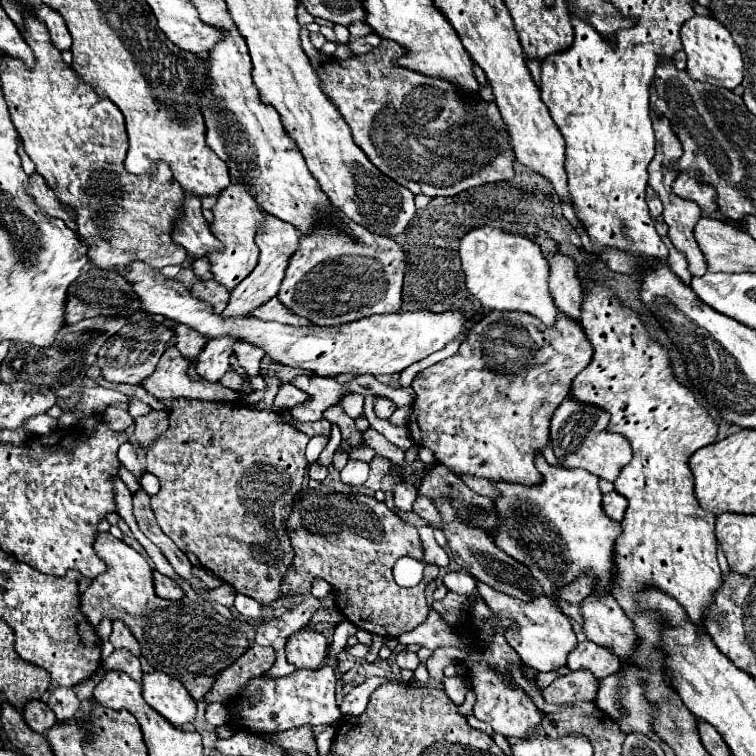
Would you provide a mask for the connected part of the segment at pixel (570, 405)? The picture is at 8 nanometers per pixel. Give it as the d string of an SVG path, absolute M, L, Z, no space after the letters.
M565 398L561 408L557 408L557 412L551 420L551 428L549 428L551 446L559 460L559 466L583 468L583 470L589 470L591 474L595 474L597 478L615 482L619 472L631 460L631 444L619 434L609 434L607 424L609 424L609 414L605 410Z

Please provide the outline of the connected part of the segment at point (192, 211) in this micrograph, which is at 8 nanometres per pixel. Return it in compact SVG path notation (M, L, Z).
M185 194L185 208L181 220L177 220L177 228L171 232L171 238L185 246L191 258L201 258L205 256L207 250L217 250L221 244L217 238L211 234L209 224L205 222L201 214L201 202L197 196Z

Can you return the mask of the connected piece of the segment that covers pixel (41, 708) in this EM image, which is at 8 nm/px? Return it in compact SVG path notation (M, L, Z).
M31 700L25 708L23 708L23 718L25 722L39 734L45 734L49 730L49 726L55 724L55 714L51 712L51 708L41 702L41 700Z

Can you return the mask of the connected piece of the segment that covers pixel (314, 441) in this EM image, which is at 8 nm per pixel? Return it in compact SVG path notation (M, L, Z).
M317 436L317 438L311 438L311 440L309 440L309 444L307 444L307 460L309 460L311 464L317 462L319 454L321 454L323 448L327 446L327 442L329 442L329 436Z

